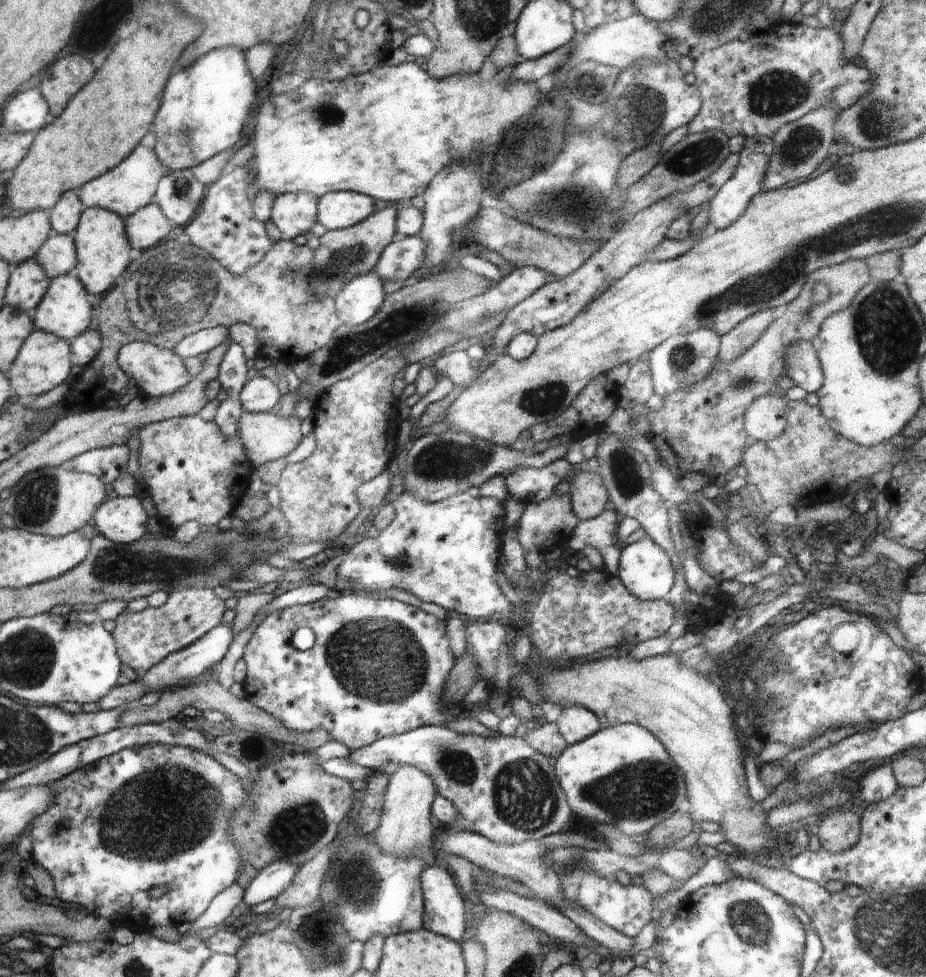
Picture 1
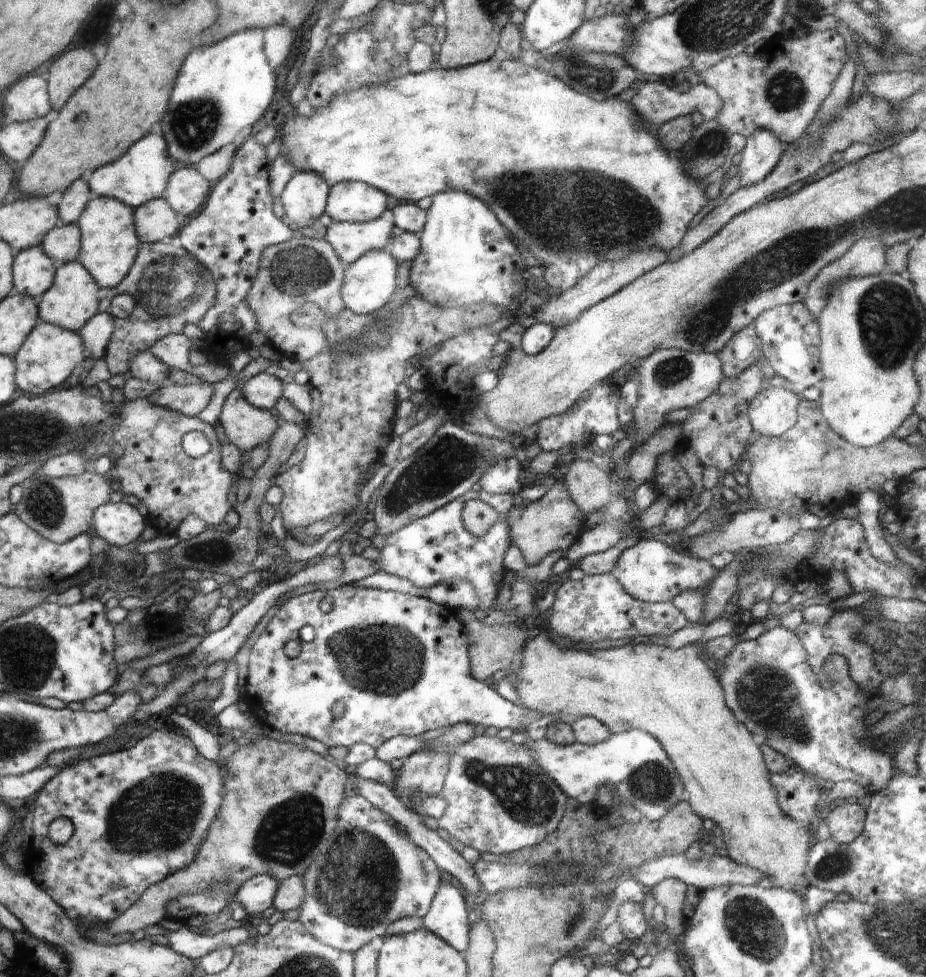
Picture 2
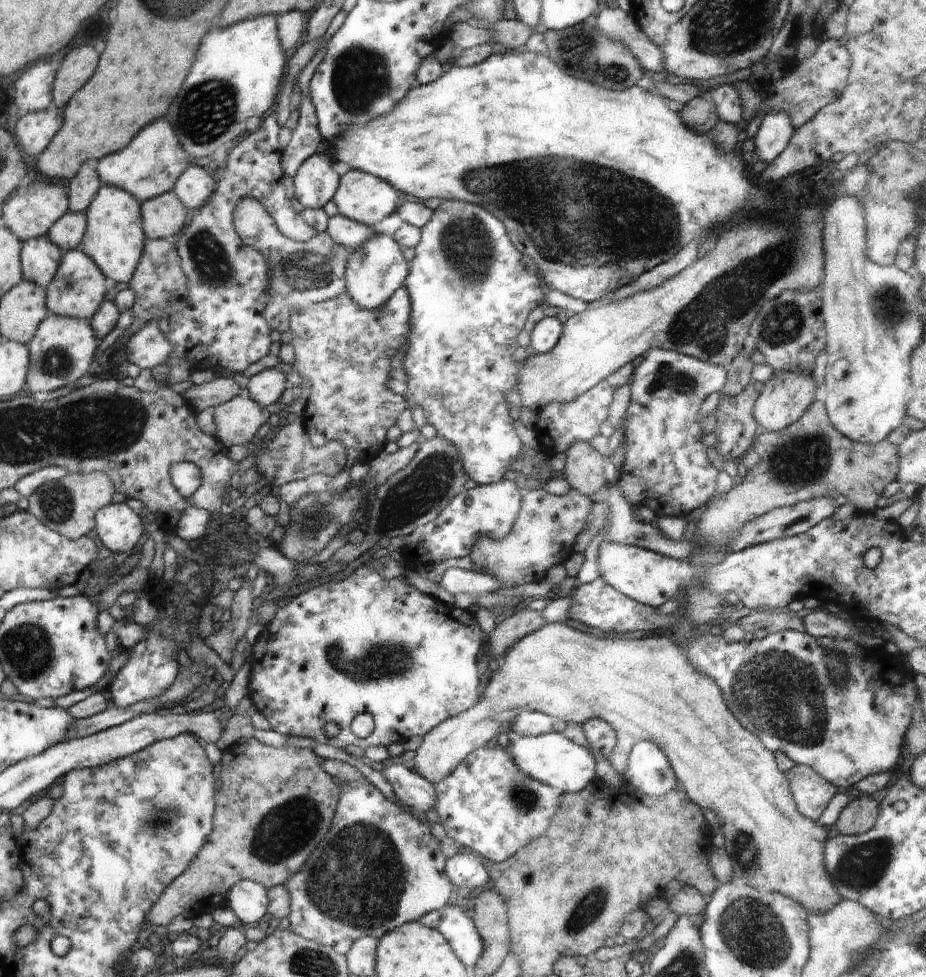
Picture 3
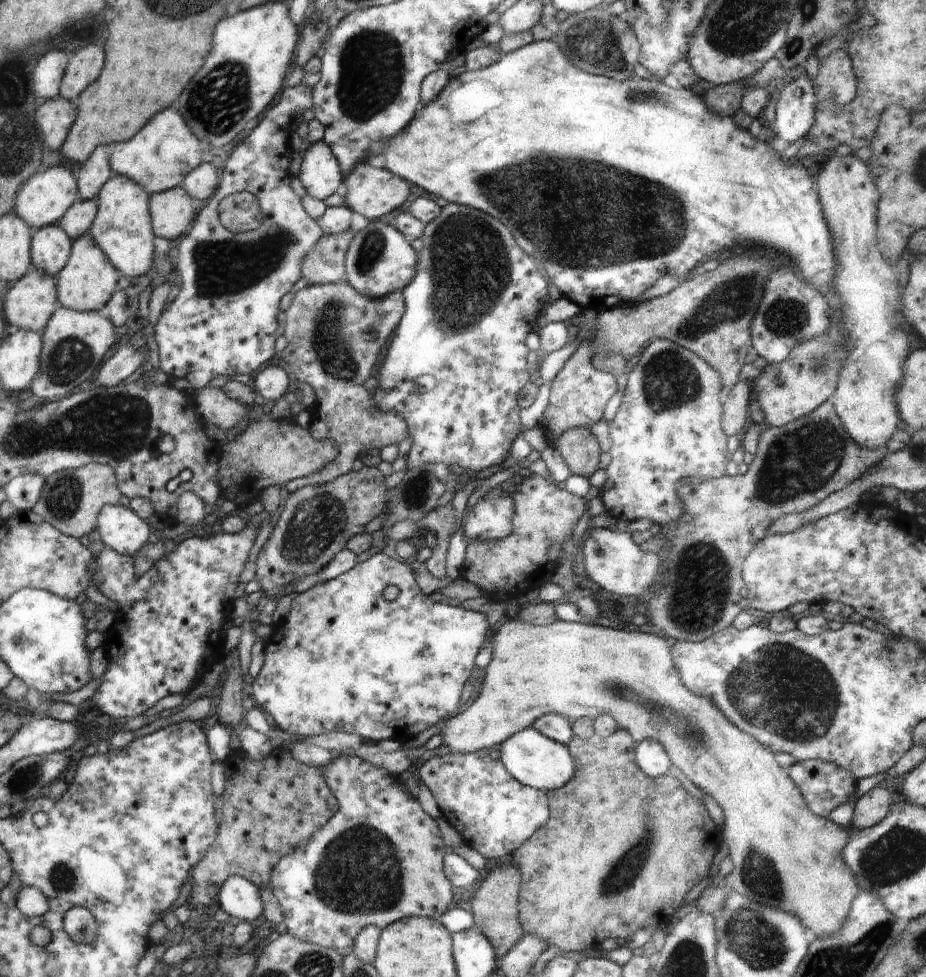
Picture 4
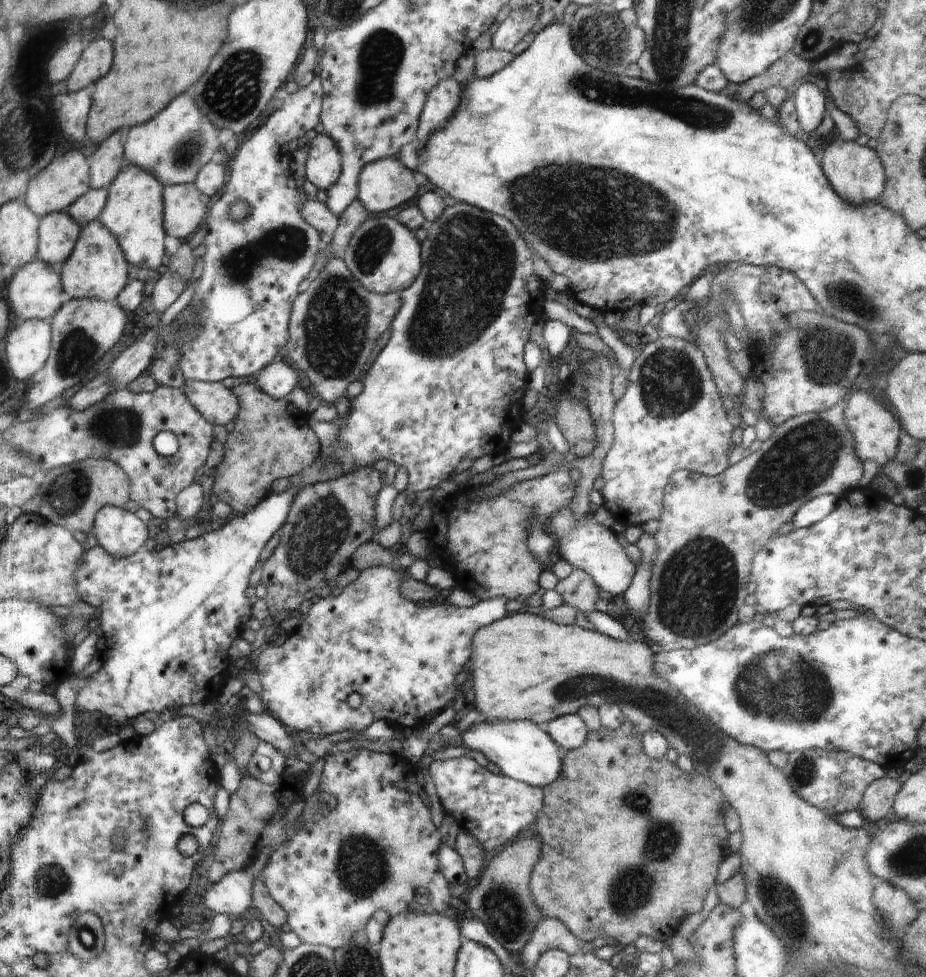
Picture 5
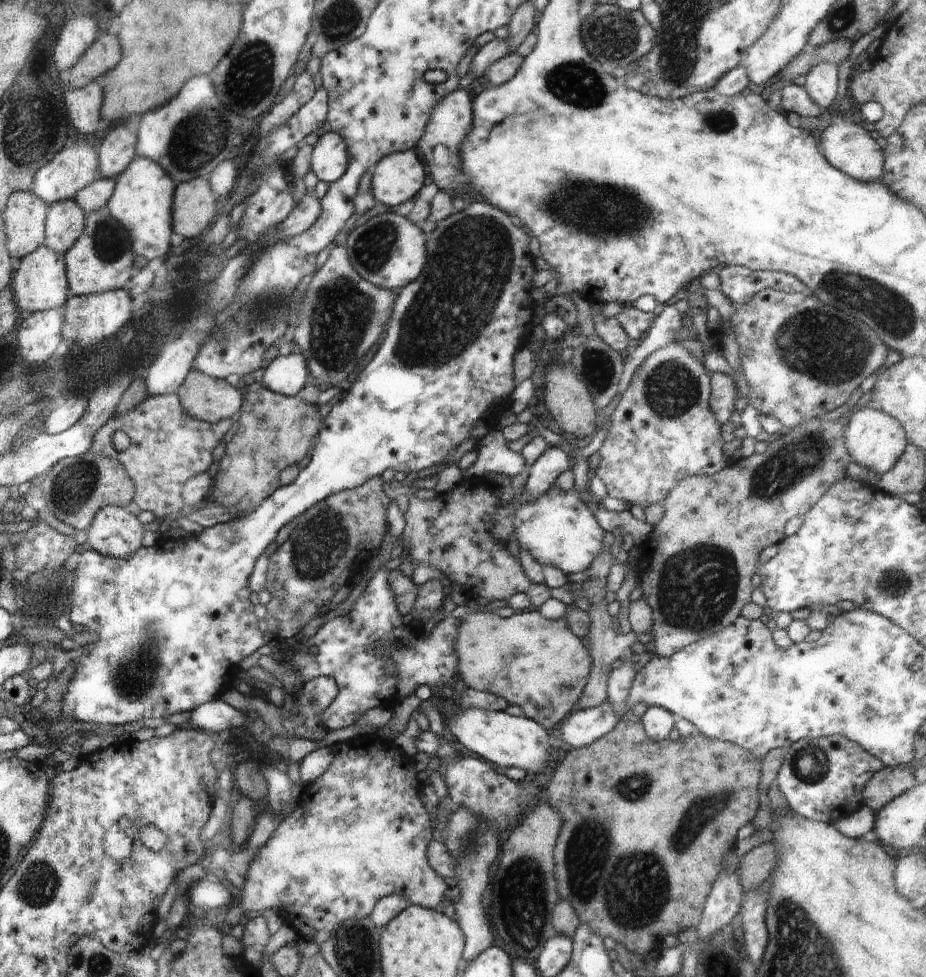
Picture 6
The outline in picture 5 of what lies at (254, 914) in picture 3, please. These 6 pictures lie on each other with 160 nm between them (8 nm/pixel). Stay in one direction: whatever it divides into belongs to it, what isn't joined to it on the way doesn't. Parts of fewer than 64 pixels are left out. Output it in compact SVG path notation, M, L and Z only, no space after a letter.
M232 871L206 889L204 904L223 916L242 916L253 904L255 878L252 872Z

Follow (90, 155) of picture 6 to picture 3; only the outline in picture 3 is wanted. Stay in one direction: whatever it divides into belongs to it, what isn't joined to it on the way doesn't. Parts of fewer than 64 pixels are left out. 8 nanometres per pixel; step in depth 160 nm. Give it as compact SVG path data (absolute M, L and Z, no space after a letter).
M34 182L28 187L17 191L4 203L4 220L6 225L23 242L28 239L49 234L50 228L60 219L60 216L68 210L68 198L62 186L52 182Z

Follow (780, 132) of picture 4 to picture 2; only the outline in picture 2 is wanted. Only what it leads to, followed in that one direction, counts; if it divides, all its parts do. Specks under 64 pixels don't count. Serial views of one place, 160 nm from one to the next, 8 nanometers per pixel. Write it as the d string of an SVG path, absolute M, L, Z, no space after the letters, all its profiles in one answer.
M768 129L755 130L746 140L746 146L742 151L739 175L742 176L741 187L745 187L768 176L772 169L778 164L780 157L786 149L786 145Z

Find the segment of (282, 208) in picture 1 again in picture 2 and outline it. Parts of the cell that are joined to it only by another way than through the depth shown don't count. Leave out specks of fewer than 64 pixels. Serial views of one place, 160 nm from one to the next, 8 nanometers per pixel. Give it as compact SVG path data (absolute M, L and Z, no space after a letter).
M297 171L281 194L285 215L291 225L303 227L314 222L314 218L327 208L328 190L331 190L330 183L324 178L314 172Z

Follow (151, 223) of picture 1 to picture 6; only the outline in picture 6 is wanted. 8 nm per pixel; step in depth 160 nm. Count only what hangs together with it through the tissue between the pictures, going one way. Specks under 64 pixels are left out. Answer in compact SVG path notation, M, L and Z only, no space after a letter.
M192 179L179 184L175 196L175 228L184 238L196 238L216 216L210 181Z

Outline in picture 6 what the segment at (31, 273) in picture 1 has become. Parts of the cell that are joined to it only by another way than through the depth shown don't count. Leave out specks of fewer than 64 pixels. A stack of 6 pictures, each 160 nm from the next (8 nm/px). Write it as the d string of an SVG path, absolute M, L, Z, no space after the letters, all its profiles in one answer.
M74 198L52 203L47 218L48 248L65 253L78 242L82 230L86 230L82 209Z

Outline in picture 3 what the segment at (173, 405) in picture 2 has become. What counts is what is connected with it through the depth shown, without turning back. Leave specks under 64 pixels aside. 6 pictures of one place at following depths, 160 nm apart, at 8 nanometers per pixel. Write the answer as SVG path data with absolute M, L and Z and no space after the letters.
M221 376L214 381L194 385L182 394L184 400L197 411L214 408L241 394L241 388L233 376Z

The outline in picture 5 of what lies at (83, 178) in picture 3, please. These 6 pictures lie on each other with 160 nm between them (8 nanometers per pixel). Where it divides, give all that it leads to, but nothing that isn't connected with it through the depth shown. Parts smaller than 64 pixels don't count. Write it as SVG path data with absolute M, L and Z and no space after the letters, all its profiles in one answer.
M116 132L116 136L108 136L104 144L100 144L94 155L91 156L90 176L92 176L93 189L108 187L122 170L126 163L122 144L122 132Z

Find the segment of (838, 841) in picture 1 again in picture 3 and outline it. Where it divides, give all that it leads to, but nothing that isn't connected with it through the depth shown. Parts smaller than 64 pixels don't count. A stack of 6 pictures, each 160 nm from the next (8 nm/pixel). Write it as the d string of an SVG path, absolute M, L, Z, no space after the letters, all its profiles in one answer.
M872 796L852 799L840 812L833 832L842 835L859 835L870 830L879 815L879 803Z

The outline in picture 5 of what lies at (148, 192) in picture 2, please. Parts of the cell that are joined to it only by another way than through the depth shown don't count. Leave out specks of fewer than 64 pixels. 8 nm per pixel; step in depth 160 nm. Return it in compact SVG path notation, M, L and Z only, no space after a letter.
M190 94L180 96L180 100L172 100L172 108L164 108L156 120L148 120L148 124L140 124L140 128L132 127L123 146L126 162L134 163L146 172L152 173L165 187L194 183L200 170L210 162L218 148L218 128L210 124L210 120L198 110L194 98Z

